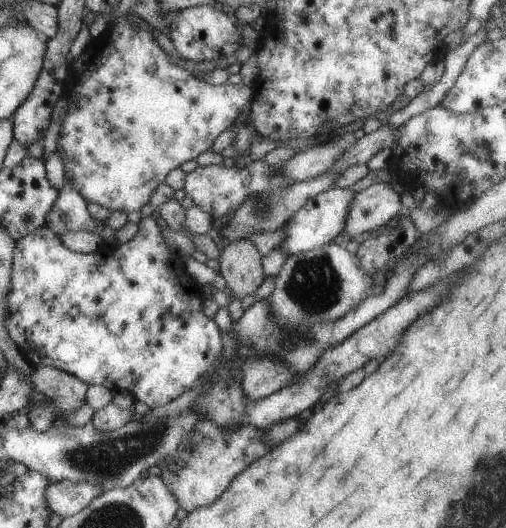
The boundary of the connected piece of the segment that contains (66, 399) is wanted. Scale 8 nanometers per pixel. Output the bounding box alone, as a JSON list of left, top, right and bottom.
[30,365,86,413]

